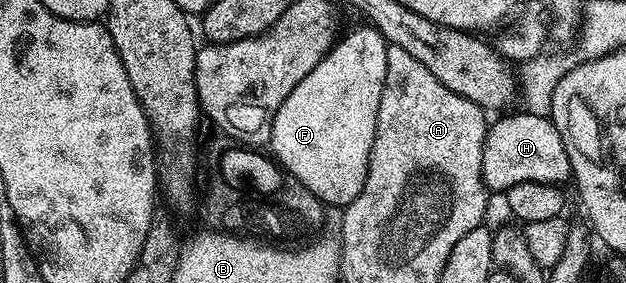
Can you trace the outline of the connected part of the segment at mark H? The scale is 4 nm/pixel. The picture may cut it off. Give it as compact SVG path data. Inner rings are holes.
M520 110L516 116L506 116L510 114L501 115L498 121L491 123L486 129L486 149L484 150L484 162L482 163L482 178L486 181L487 189L491 193L498 192L504 194L512 186L516 186L520 182L540 182L541 184L557 184L559 186L565 185L565 180L571 179L572 173L570 171L570 159L568 158L568 150L564 150L564 138L560 138L560 130L556 130L554 121L549 116L537 116L531 112Z

